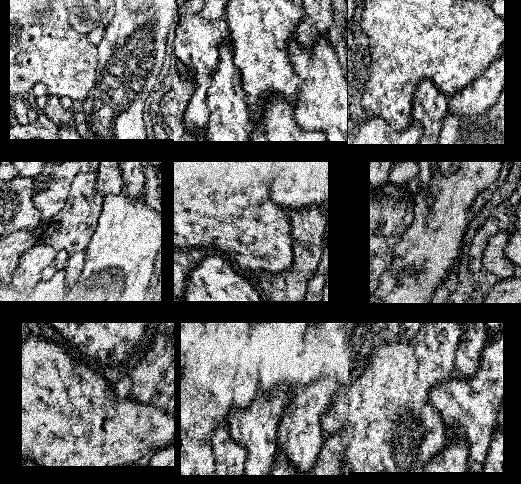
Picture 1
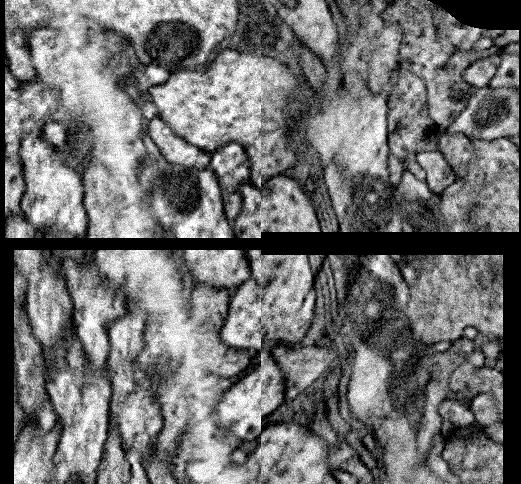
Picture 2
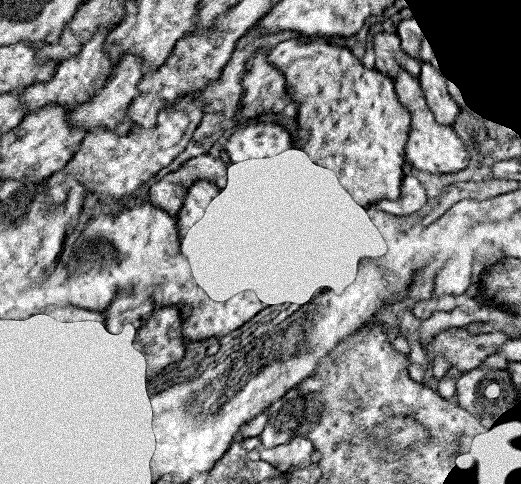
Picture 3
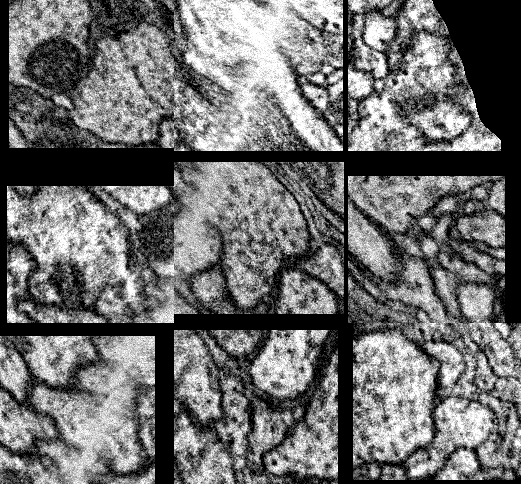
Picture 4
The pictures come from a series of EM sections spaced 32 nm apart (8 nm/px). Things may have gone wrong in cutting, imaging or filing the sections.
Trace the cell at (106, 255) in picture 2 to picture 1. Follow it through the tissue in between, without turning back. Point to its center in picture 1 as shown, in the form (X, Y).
(228, 373)

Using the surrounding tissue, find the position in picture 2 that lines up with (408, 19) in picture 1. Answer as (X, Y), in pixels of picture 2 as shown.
(256, 91)

